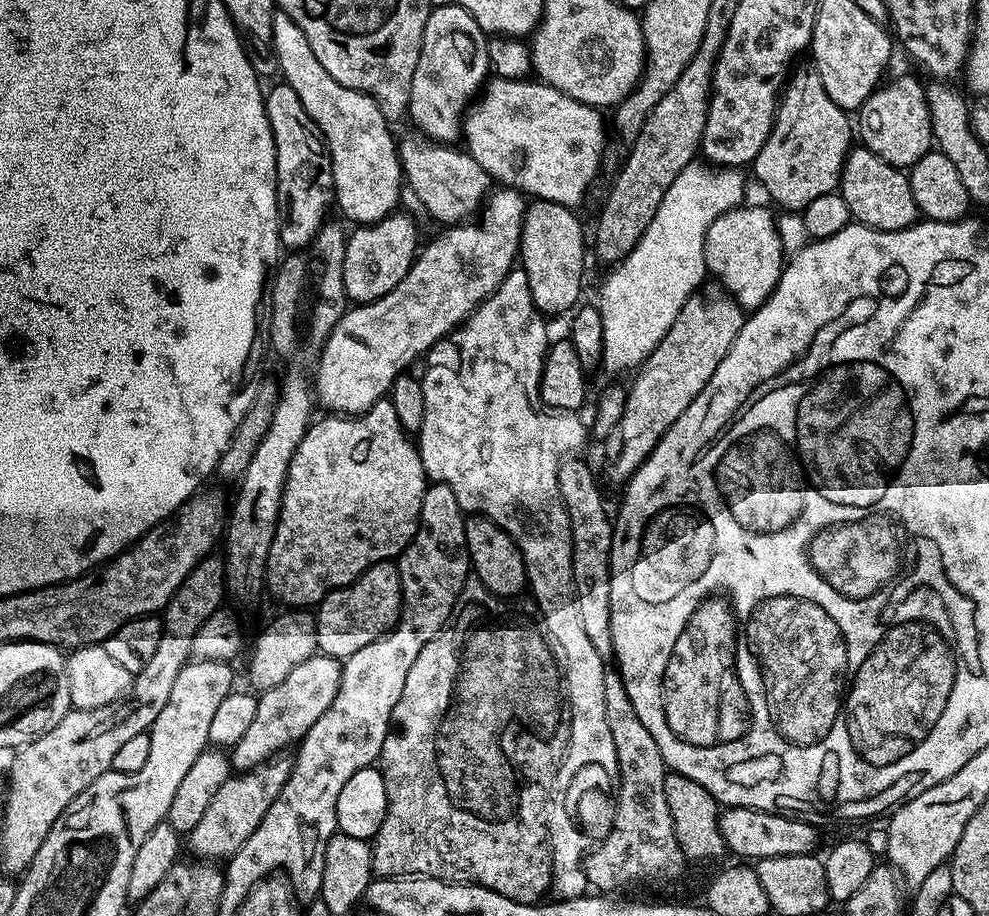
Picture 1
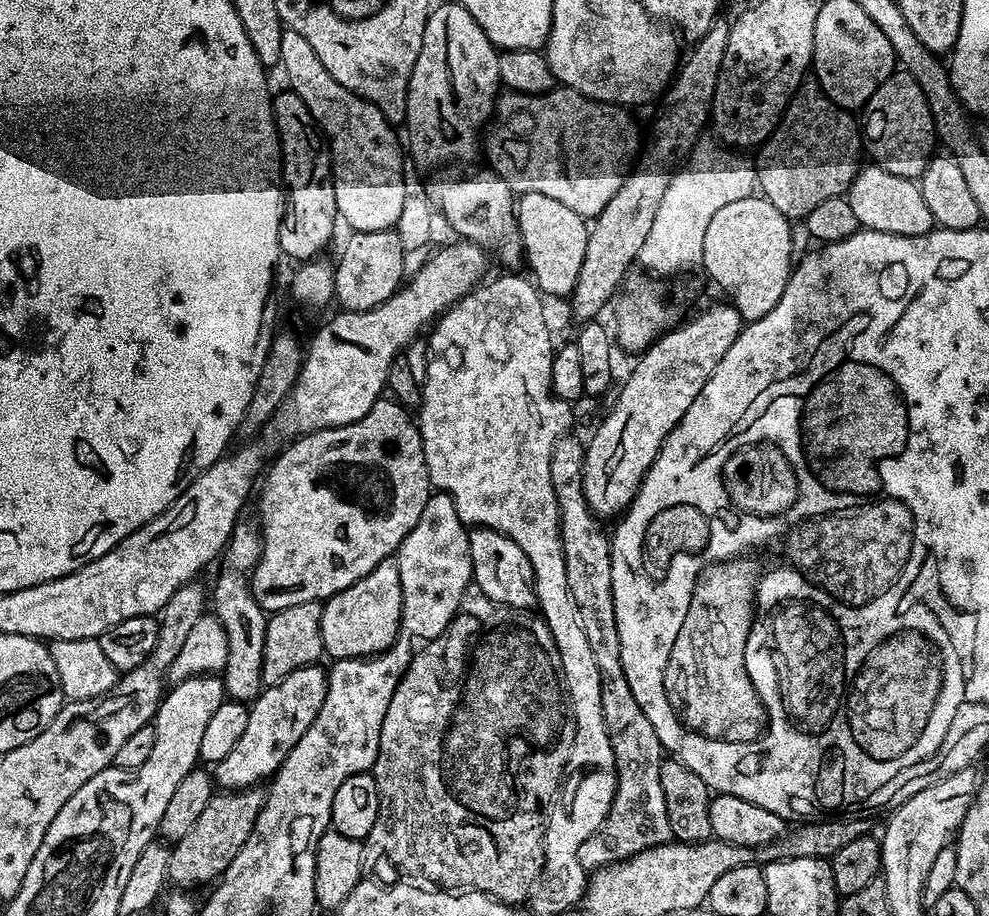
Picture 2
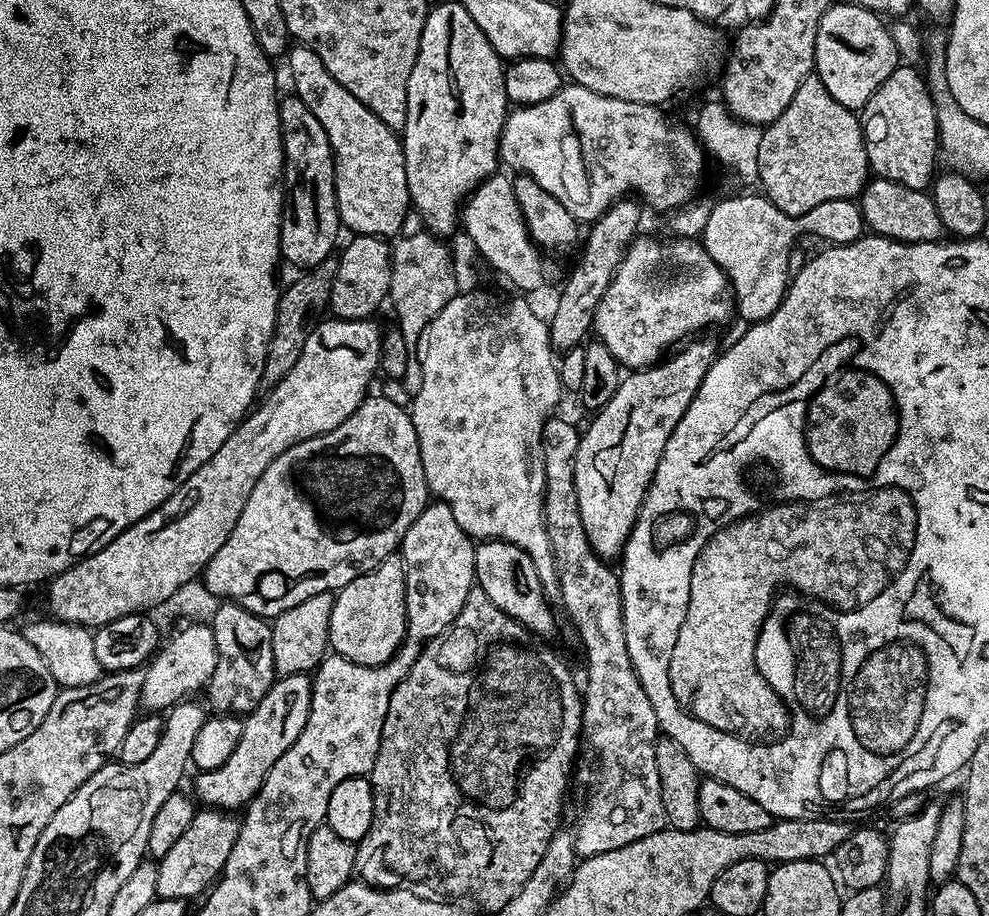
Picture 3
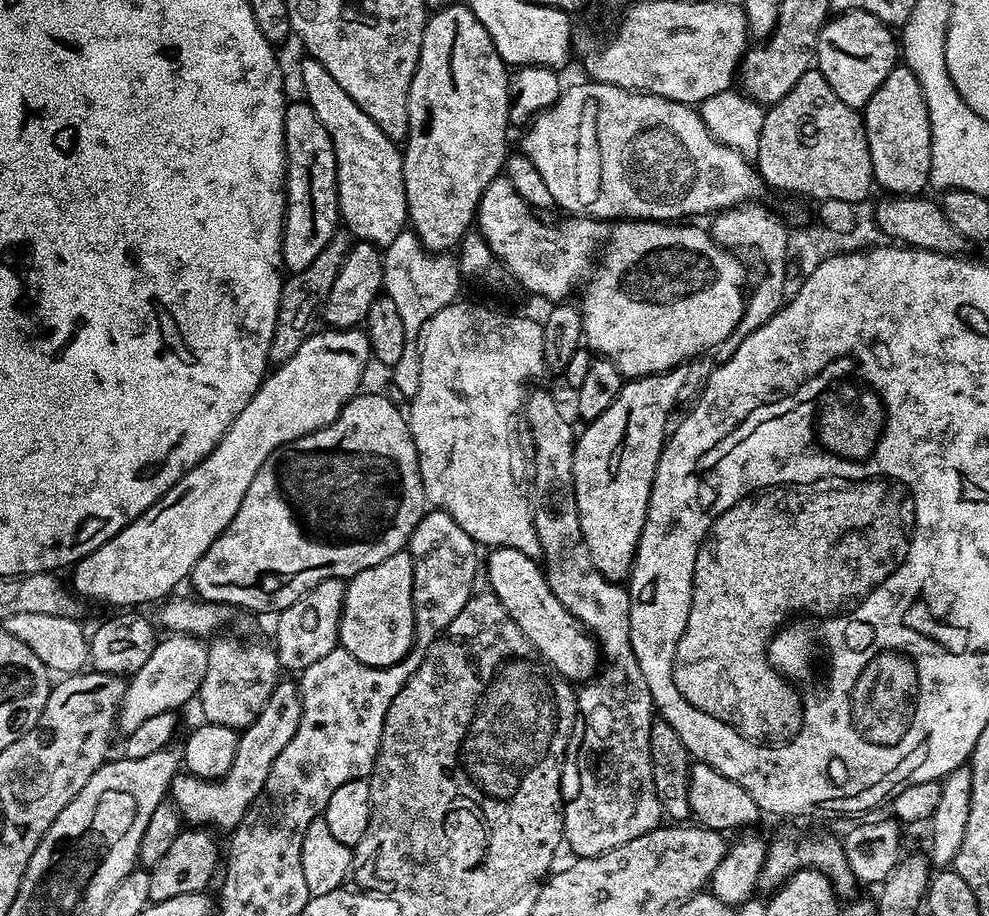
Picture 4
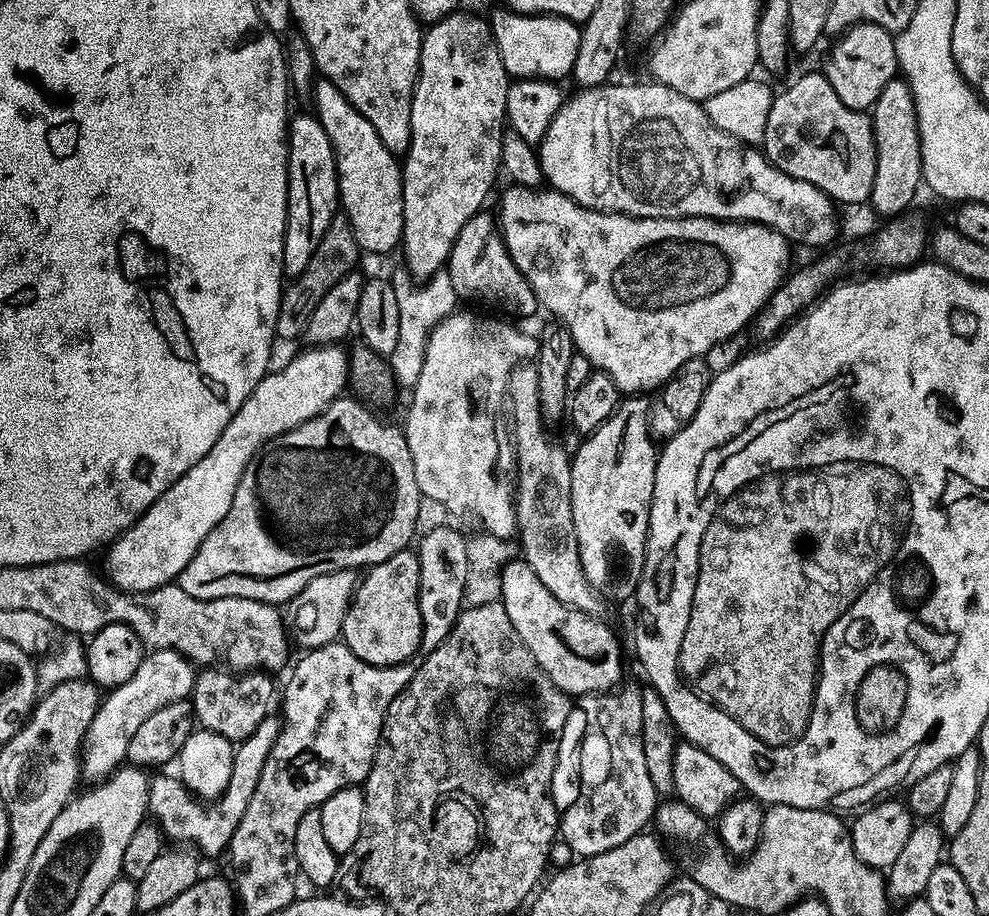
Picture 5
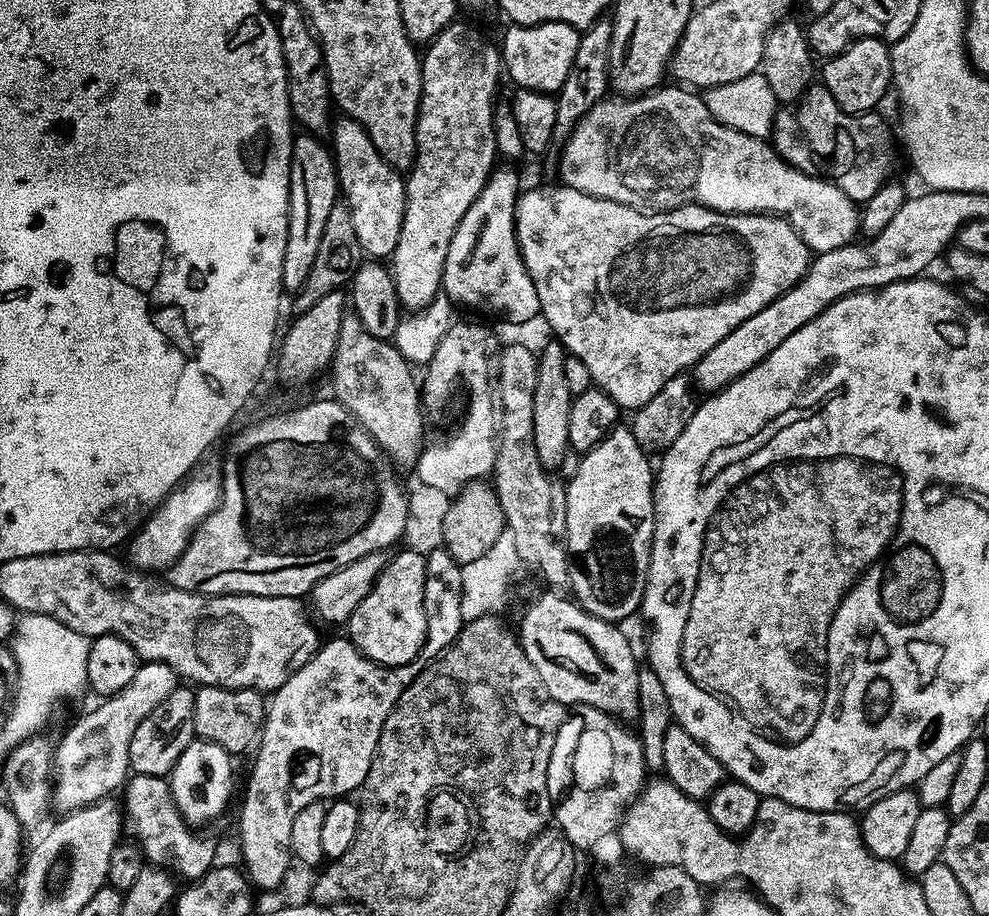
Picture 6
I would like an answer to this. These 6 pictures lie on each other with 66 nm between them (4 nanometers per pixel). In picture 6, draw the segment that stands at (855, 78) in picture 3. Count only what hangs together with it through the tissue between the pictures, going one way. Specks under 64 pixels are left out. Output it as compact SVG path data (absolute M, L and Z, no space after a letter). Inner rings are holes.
M878 38L855 40L842 54L825 59L822 83L830 90L834 102L847 112L870 112L879 109L880 99L889 95L892 83L892 53L889 45Z

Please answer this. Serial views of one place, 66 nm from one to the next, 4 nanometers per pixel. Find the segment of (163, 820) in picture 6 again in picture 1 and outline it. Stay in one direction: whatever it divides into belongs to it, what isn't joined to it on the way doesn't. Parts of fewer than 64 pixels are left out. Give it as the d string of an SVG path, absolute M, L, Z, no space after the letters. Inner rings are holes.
M317 654L306 658L306 662L294 666L294 670L290 670L290 675L282 682L278 682L278 686L274 686L274 690L266 690L259 693L256 705L258 710L254 713L253 720L250 721L250 727L246 729L246 734L242 734L242 738L238 738L238 742L230 749L230 764L237 773L249 772L252 768L265 764L273 756L283 753L287 744L295 745L304 739L305 734L310 730L310 726L314 726L314 722L318 722L318 718L322 718L322 714L326 714L326 710L330 710L330 702L334 702L334 694L338 692L338 682L342 678L342 670L340 669L341 661L335 656L325 656Z

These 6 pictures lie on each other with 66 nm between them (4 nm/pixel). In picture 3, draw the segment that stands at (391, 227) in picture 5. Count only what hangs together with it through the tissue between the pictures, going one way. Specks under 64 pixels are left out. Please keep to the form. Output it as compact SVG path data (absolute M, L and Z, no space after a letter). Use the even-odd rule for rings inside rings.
M303 46L289 47L286 53L288 60L288 72L292 75L291 91L299 96L314 118L322 122L322 130L326 130L326 138L330 138L332 147L332 160L336 163L336 205L340 211L340 222L349 233L357 236L379 236L381 238L396 238L401 235L400 227L404 224L408 212L410 216L410 201L408 198L408 187L406 186L406 162L404 161L404 146L401 137L378 118L326 66L322 66L322 58L314 54L314 50Z

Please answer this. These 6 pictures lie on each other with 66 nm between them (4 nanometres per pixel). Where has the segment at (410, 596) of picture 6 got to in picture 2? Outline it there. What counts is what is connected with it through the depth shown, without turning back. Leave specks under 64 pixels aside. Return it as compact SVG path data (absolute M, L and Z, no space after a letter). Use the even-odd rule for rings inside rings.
M395 558L378 562L370 574L358 578L346 590L323 601L322 642L324 651L336 660L367 658L385 652L400 635L400 615L406 597L402 594L402 574Z

